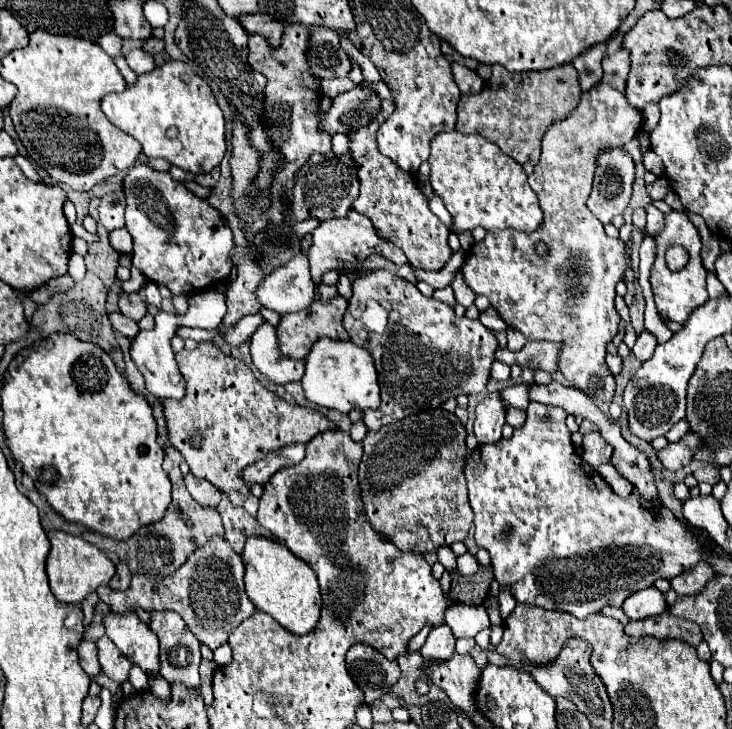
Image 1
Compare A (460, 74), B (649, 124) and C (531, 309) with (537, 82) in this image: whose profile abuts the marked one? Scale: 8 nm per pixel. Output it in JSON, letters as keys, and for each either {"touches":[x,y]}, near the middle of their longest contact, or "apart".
{"A":{"touches":[475,93]},"B":"apart","C":{"touches":[555,122]}}

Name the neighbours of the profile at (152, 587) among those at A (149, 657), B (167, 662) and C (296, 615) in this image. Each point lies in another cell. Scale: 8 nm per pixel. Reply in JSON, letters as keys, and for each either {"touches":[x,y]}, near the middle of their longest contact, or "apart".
{"A":{"touches":[122,612]},"B":{"touches":[182,620]},"C":{"touches":[244,583]}}

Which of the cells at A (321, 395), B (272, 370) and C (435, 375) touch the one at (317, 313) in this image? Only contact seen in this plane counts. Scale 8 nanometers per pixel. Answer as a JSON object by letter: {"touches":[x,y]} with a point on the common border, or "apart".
{"A":{"touches":[324,337]},"B":{"touches":[282,351]},"C":{"touches":[342,321]}}

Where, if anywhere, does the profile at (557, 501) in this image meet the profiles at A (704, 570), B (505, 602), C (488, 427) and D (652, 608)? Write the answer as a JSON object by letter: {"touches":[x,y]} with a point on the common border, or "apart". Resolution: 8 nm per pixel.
{"A":{"touches":[686,570]},"B":{"touches":[510,594]},"C":{"touches":[491,442]},"D":{"touches":[635,592]}}

